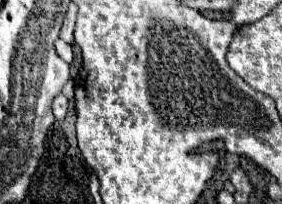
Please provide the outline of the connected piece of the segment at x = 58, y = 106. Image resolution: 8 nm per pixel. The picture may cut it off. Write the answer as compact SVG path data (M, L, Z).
M59 93L55 99L53 99L52 103L52 111L55 113L55 119L65 119L65 115L67 115L67 105L69 105L69 101L67 101L67 97L63 95L63 93Z

